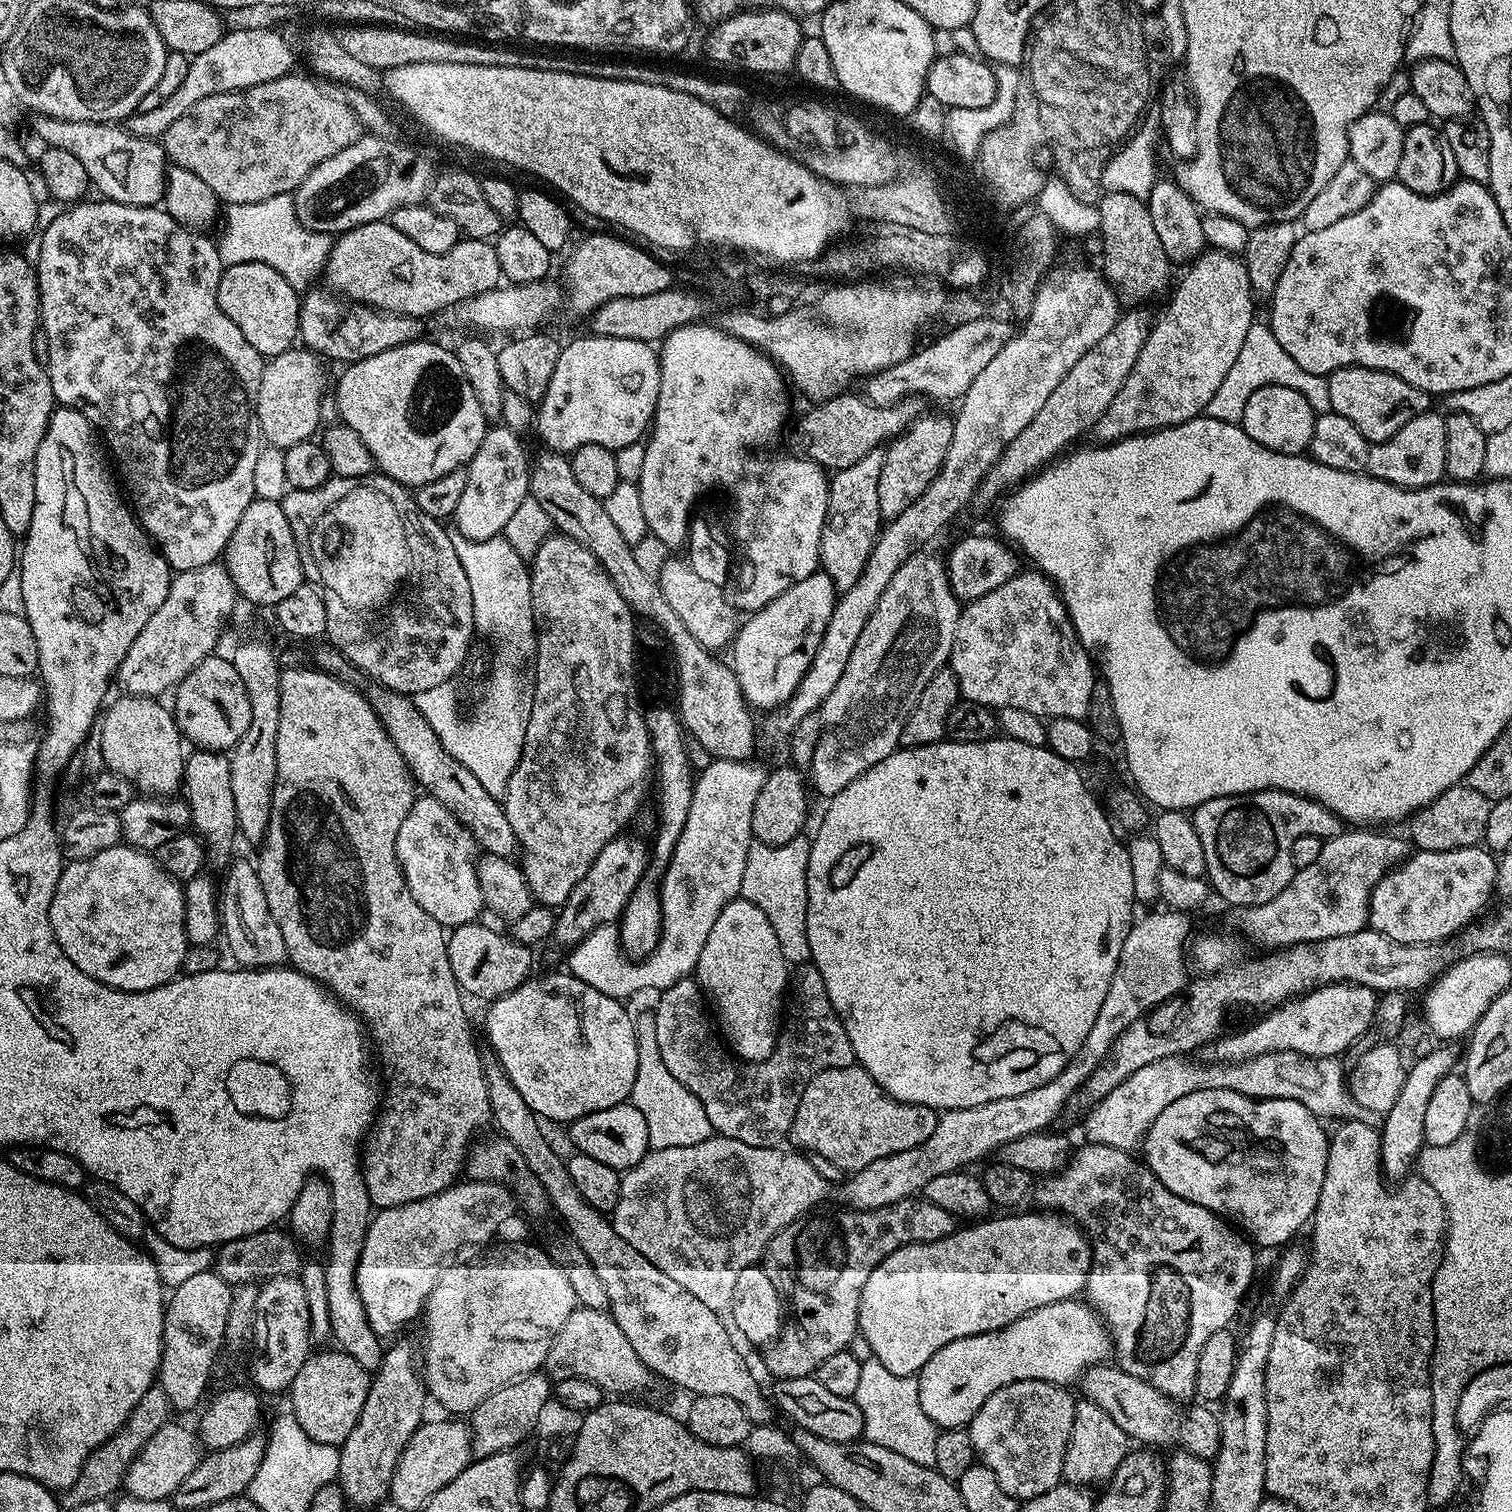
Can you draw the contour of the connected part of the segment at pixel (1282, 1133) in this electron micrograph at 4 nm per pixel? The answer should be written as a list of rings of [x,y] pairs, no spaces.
[[[1211,1088],[1210,1090],[1198,1090],[1194,1094],[1186,1094],[1186,1098],[1178,1098],[1178,1102],[1170,1102],[1158,1118],[1148,1127],[1148,1132],[1144,1135],[1142,1145],[1143,1163],[1148,1165],[1148,1169],[1178,1198],[1186,1198],[1206,1210],[1215,1212],[1217,1216],[1227,1218],[1249,1241],[1255,1242],[1260,1248],[1272,1247],[1279,1249],[1287,1245],[1288,1240],[1300,1227],[1307,1225],[1312,1216],[1316,1213],[1318,1206],[1318,1194],[1322,1194],[1322,1178],[1326,1174],[1326,1158],[1328,1157],[1329,1133],[1324,1133],[1321,1117],[1315,1116],[1302,1102],[1293,1100],[1251,1100],[1248,1096],[1238,1094],[1234,1090],[1225,1088]]]

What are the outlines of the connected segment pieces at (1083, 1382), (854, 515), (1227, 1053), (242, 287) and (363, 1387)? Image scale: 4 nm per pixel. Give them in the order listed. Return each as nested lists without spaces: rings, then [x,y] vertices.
[[[1112,1362],[1096,1364],[1092,1368],[1087,1368],[1078,1381],[1078,1388],[1081,1388],[1083,1399],[1094,1402],[1098,1410],[1106,1410],[1110,1418],[1114,1418],[1115,1424],[1128,1435],[1129,1441],[1138,1443],[1140,1446],[1156,1446],[1152,1444],[1173,1444],[1171,1447],[1176,1450],[1187,1450],[1202,1460],[1213,1461],[1216,1459],[1220,1449],[1220,1418],[1211,1407],[1203,1403],[1196,1402],[1188,1406],[1181,1406],[1177,1401],[1170,1399],[1166,1394],[1162,1394],[1150,1382],[1142,1382],[1142,1378],[1134,1378],[1126,1369],[1117,1366]]]
[[[876,448],[854,466],[835,469],[828,481],[826,522],[820,539],[820,568],[836,583],[837,593],[844,593],[858,582],[862,570],[882,531],[878,506],[878,478],[882,475],[884,448]]]
[[[1324,984],[1313,992],[1305,992],[1303,996],[1288,1001],[1281,1008],[1261,1015],[1257,1024],[1233,1036],[1221,1035],[1214,1044],[1215,1059],[1220,1062],[1239,1062],[1267,1052],[1339,1057],[1340,1052],[1347,1053],[1353,1042],[1372,1025],[1377,999],[1377,993],[1361,984]]]
[[[242,262],[238,266],[225,267],[218,282],[218,302],[242,330],[246,342],[258,350],[258,354],[271,358],[282,354],[285,350],[297,343],[300,334],[300,302],[301,293],[274,266],[266,266],[262,262]]]
[[[334,1350],[320,1353],[317,1351],[309,1355],[302,1369],[295,1375],[288,1395],[292,1404],[291,1415],[303,1432],[312,1441],[336,1448],[344,1444],[362,1414],[369,1393],[371,1373],[342,1350]]]

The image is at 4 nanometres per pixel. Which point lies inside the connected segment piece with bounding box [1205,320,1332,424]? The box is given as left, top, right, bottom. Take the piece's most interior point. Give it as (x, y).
(1261, 361)

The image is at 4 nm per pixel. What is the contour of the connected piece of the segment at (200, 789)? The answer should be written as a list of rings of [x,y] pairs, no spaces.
[[[192,750],[187,753],[184,762],[184,782],[182,785],[183,799],[188,802],[190,810],[191,831],[199,836],[206,853],[209,865],[223,869],[233,859],[232,839],[237,839],[238,829],[236,826],[236,815],[234,814],[234,789],[230,787],[230,759],[223,752],[206,752],[203,750]]]

